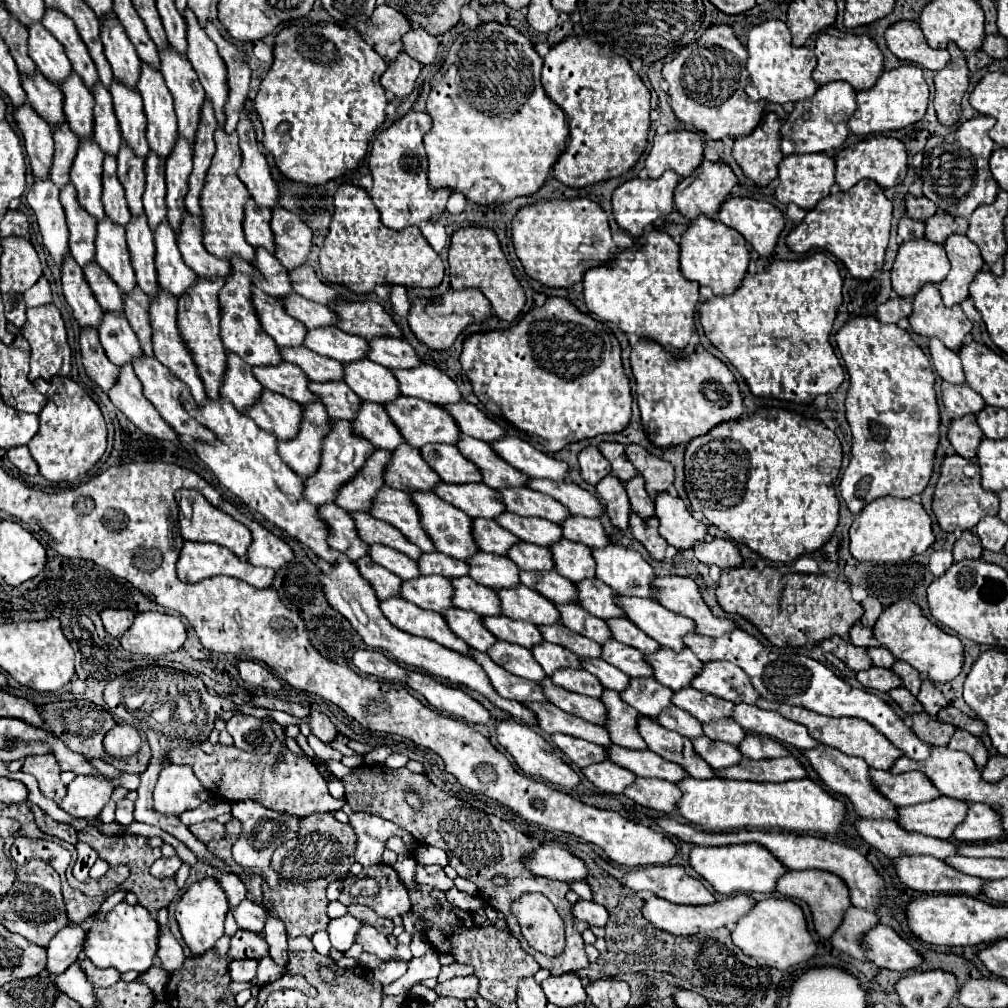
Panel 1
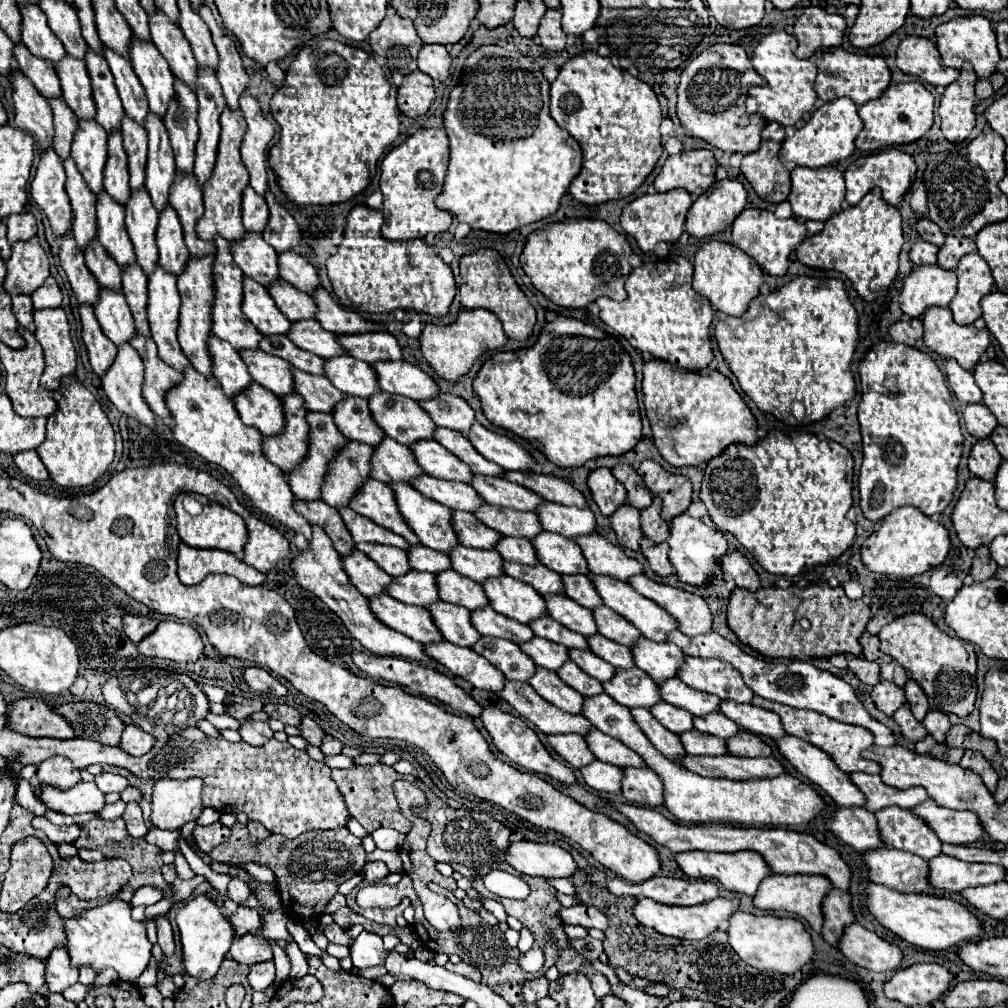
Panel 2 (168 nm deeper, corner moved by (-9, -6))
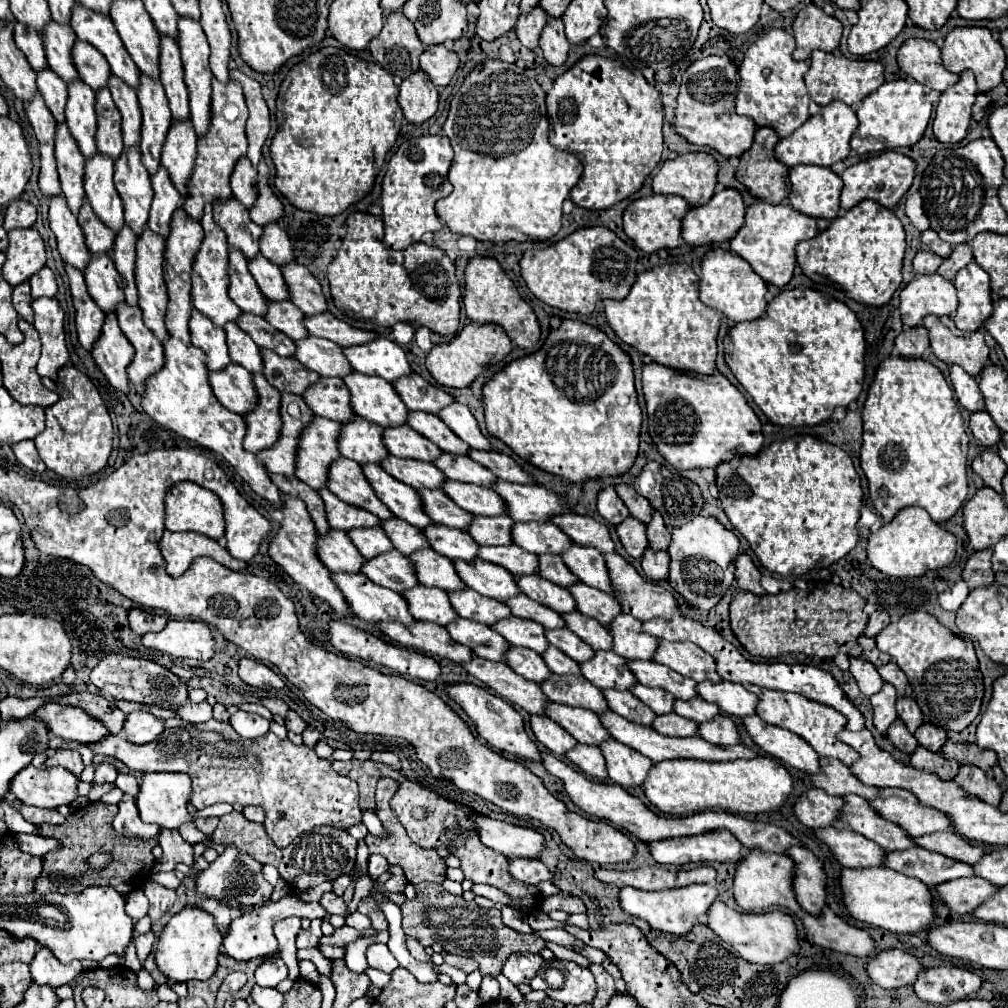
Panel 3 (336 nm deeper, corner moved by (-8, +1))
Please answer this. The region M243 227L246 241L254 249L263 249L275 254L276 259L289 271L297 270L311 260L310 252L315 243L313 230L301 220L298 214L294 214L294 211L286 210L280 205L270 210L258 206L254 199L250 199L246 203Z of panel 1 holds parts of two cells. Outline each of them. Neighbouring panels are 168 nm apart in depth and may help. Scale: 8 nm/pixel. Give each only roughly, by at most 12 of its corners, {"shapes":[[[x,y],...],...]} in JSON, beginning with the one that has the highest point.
{"shapes":[[[246,203],[244,234],[254,249],[276,252],[272,210]],[[272,209],[276,259],[289,271],[311,260],[313,230],[294,211]]]}

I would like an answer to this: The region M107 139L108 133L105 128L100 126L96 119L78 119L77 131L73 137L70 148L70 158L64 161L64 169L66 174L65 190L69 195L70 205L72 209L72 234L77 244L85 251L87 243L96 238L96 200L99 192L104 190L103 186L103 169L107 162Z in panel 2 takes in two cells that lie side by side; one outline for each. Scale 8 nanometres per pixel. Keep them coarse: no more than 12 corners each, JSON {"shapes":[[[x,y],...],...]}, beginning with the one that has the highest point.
{"shapes":[[[78,119],[70,157],[96,195],[104,190],[108,133]],[[66,158],[65,190],[72,234],[85,251],[97,234],[97,195],[73,158]]]}

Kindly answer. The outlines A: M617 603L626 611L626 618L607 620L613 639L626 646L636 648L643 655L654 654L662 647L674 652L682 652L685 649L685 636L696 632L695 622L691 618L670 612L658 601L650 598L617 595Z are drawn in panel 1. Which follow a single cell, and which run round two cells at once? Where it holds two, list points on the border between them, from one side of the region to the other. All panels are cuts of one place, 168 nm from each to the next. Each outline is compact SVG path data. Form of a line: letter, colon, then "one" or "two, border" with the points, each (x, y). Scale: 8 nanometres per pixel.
A: two, border (626, 617), (644, 632), (662, 646)

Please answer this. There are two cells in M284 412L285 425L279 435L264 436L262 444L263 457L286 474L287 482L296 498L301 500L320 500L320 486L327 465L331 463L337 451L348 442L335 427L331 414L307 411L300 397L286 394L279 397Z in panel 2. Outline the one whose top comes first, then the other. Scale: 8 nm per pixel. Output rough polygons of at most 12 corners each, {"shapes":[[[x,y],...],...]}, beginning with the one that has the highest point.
{"shapes":[[[279,397],[285,425],[264,436],[263,457],[284,472],[305,458],[304,402]],[[306,413],[308,450],[286,474],[296,498],[320,500],[327,465],[348,442],[331,414]]]}

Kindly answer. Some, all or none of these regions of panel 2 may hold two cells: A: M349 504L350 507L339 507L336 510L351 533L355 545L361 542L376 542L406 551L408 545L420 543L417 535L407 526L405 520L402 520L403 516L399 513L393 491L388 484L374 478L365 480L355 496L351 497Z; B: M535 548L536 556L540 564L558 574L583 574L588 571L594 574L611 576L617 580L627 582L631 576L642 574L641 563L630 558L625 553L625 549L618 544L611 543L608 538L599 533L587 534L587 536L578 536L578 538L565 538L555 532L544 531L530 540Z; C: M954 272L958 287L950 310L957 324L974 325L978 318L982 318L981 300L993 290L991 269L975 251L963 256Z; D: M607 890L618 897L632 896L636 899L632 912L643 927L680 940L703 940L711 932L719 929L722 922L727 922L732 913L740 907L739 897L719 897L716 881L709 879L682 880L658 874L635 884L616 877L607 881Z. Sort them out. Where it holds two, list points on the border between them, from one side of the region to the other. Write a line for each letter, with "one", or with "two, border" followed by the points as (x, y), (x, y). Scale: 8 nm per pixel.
A: two, border (349, 507), (356, 513), (360, 513), (388, 530), (397, 533), (408, 544)
B: two, border (575, 539), (574, 541), (582, 552), (588, 570)
C: one
D: two, border (718, 897), (694, 905), (669, 905), (649, 897), (636, 899)

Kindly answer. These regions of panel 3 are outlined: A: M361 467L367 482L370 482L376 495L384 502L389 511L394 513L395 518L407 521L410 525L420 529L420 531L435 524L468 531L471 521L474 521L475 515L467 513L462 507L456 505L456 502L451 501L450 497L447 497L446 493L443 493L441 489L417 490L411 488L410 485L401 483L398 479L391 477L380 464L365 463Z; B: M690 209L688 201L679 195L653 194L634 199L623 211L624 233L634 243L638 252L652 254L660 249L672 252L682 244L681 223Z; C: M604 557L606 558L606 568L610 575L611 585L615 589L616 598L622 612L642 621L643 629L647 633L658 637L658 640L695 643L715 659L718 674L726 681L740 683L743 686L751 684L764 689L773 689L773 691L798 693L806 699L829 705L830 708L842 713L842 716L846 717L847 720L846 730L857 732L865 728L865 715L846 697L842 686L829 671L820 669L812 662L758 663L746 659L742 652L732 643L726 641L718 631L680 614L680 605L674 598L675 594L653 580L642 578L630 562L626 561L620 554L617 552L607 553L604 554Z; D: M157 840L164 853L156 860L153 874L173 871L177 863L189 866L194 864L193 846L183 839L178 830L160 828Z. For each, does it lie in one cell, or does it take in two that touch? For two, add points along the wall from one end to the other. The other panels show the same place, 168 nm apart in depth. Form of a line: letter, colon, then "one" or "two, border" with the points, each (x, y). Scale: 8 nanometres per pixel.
A: two, border (418, 490), (422, 508), (435, 523)
B: one
C: two, border (679, 614), (675, 613), (668, 619), (654, 617), (643, 622)
D: one

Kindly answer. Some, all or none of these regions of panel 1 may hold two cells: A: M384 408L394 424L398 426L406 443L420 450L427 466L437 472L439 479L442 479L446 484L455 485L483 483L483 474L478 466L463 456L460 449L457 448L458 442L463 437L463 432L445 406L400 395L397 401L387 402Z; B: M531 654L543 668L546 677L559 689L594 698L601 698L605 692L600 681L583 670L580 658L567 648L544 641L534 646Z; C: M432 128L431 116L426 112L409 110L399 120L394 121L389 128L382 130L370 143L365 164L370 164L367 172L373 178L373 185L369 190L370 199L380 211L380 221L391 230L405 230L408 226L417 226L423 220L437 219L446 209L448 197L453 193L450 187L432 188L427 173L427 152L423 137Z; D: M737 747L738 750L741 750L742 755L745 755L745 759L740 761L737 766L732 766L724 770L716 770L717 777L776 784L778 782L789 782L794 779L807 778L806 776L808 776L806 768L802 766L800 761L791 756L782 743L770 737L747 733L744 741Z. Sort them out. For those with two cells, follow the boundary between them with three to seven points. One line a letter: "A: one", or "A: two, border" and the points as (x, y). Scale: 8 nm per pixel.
A: two, border (456, 445), (430, 443), (423, 445), (419, 449)
B: two, border (582, 669), (561, 668), (548, 676)
C: one
D: two, border (790, 755), (756, 760), (745, 758)

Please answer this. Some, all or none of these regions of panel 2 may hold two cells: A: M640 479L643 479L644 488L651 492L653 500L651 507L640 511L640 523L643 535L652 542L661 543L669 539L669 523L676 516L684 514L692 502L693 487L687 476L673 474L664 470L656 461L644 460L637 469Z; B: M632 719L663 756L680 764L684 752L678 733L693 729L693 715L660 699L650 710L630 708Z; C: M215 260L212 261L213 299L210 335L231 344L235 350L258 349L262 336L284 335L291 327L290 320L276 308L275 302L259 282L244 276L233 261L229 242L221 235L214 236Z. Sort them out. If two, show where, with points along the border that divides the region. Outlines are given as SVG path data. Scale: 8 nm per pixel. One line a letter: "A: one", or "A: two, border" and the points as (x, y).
A: two, border (653, 497), (656, 495), (661, 500), (659, 515), (668, 523)
B: two, border (650, 710), (649, 712), (664, 727), (677, 734)
C: two, border (244, 276), (242, 278), (242, 314), (262, 335)

